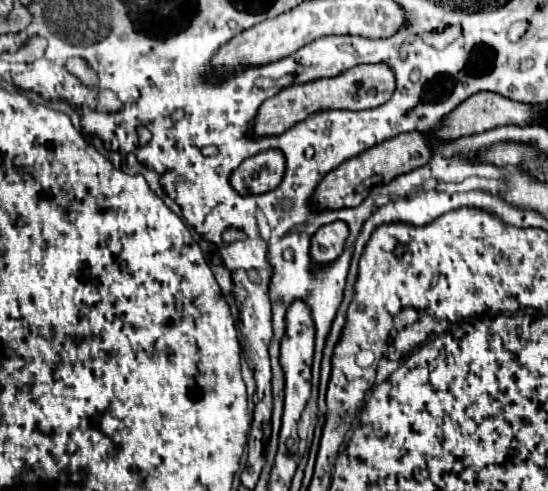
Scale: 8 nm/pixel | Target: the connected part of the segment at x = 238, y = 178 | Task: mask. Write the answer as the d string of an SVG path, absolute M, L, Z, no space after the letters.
M268 149L240 163L232 173L230 183L240 195L260 195L280 185L286 169L286 159L280 149Z

